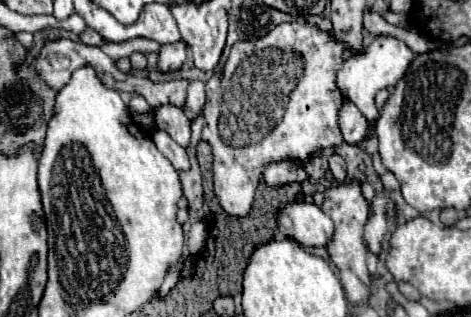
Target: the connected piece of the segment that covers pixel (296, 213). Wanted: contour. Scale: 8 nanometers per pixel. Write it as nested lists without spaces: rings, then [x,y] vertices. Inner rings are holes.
[[[290,202],[286,204],[276,218],[278,230],[306,248],[326,246],[334,226],[332,220],[316,206],[308,202]]]

